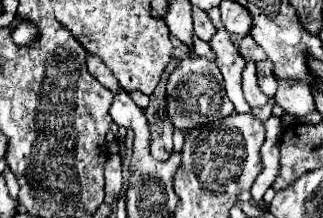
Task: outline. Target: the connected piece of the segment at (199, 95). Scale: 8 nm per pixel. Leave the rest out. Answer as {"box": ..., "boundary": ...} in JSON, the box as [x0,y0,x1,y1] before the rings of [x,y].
{"box":[166,55,236,153],"boundary":[[[194,55],[184,57],[170,73],[166,83],[166,113],[174,125],[173,150],[177,153],[180,153],[183,148],[184,133],[192,131],[192,127],[204,127],[204,123],[212,123],[212,119],[224,119],[228,115],[234,115],[236,109],[226,95],[224,77],[218,65],[210,63],[204,57],[194,57]]]}

